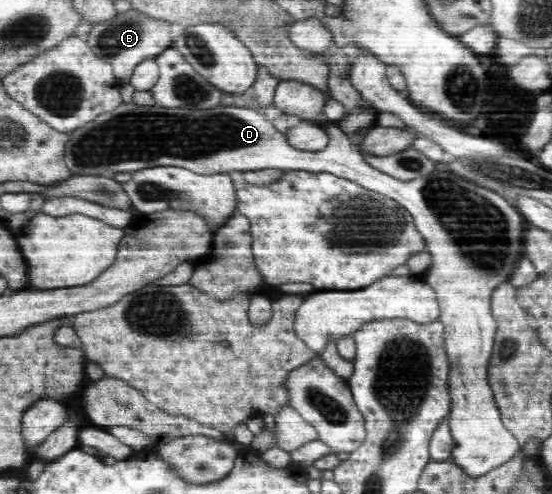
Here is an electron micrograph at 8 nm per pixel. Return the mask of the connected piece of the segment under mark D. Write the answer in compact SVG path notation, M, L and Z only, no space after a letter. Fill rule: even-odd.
M131 103L121 104L119 108L116 108L114 111L105 113L104 115L97 116L97 119L93 120L92 123L88 123L82 128L79 128L77 131L69 132L69 148L64 152L64 159L67 161L68 168L71 170L73 175L93 175L93 176L105 176L112 177L113 175L120 174L120 172L134 173L135 171L143 170L144 168L153 168L156 166L176 166L177 168L186 168L190 171L201 173L202 175L211 175L221 172L243 172L245 170L263 170L265 168L276 168L284 171L309 171L309 172L330 172L334 173L337 176L345 177L347 180L356 181L356 184L363 185L364 188L371 189L372 192L380 193L382 196L387 196L392 200L397 201L400 205L404 205L409 212L413 212L413 220L417 228L421 232L421 236L425 236L425 240L429 240L429 246L425 248L425 251L431 254L431 266L427 268L425 276L423 278L427 284L431 285L433 289L436 290L436 296L439 300L439 309L440 316L439 320L444 323L444 339L445 344L449 344L449 361L452 364L452 370L450 374L450 385L452 386L452 404L453 404L453 416L449 416L449 430L451 430L451 438L453 438L453 449L451 449L451 458L455 464L459 464L461 468L465 470L465 473L468 473L469 476L473 478L479 478L488 472L491 472L493 469L500 467L503 463L508 463L512 458L522 457L520 452L520 442L513 436L512 432L509 432L508 428L505 428L505 425L501 420L501 413L499 413L499 407L493 399L493 391L491 382L488 380L489 376L489 359L492 358L494 339L497 333L497 325L495 319L491 312L491 294L496 290L499 284L507 283L509 278L513 276L513 270L521 258L521 252L523 252L523 232L525 232L525 224L527 221L522 222L520 213L513 208L514 204L509 201L509 199L501 194L495 194L491 190L485 190L485 188L479 188L459 176L453 176L445 170L433 171L433 174L429 176L423 176L423 178L417 178L417 180L409 180L409 182L397 180L396 177L389 176L388 173L381 172L380 169L373 168L363 156L363 154L356 148L355 145L350 141L351 138L343 132L335 123L332 122L331 125L326 125L322 130L327 133L329 138L328 145L320 151L305 151L299 148L293 148L292 144L288 140L286 134L279 133L274 128L272 124L272 118L270 112L265 111L256 111L255 109L237 107L237 106L226 106L219 104L216 107L209 108L207 110L179 110L179 108L163 108L160 106L153 105L139 105Z

